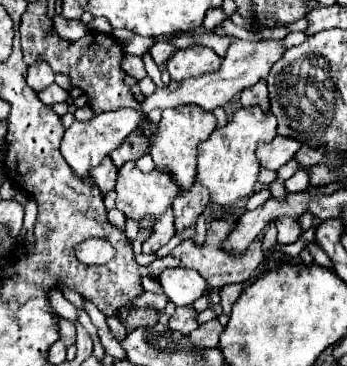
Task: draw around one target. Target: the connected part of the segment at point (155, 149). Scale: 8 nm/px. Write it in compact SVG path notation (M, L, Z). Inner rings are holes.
M194 104L170 108L162 112L162 120L158 122L158 132L154 134L154 142L150 146L150 156L154 158L158 172L172 172L176 182L190 190L194 184L194 164L198 156L198 144L204 142L216 128L216 118L212 112L206 112Z

